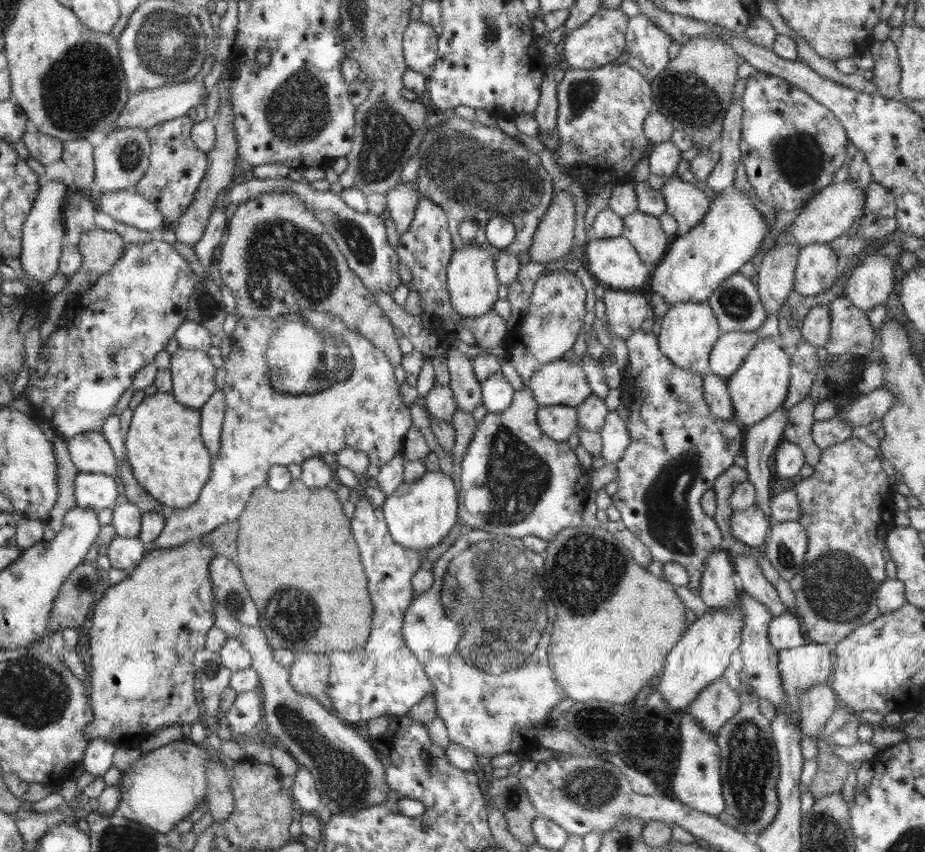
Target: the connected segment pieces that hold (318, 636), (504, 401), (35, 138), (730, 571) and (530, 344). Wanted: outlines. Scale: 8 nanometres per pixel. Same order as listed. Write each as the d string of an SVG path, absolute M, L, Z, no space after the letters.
M294 479L290 486L282 492L276 492L266 484L253 491L237 521L239 522L239 531L237 534L236 563L243 581L248 587L249 595L256 604L258 612L260 612L259 627L266 635L273 650L286 649L296 653L296 655L300 653L326 655L332 651L353 652L366 645L373 623L373 604L369 595L367 576L364 572L359 548L351 531L351 520L344 515L342 504L334 491L327 486L324 488L310 488L301 479Z
M502 373L491 374L481 382L483 406L488 413L500 414L511 405L514 391Z
M30 127L21 136L21 141L26 145L30 156L44 166L61 160L63 146L58 138L52 138Z
M723 547L711 552L700 579L700 596L707 608L730 608L737 602L739 583L732 556Z
M562 268L546 271L535 282L528 314L513 326L505 336L502 346L516 372L528 380L543 364L562 360L564 352L572 350L579 332L583 330L586 290L574 272Z

